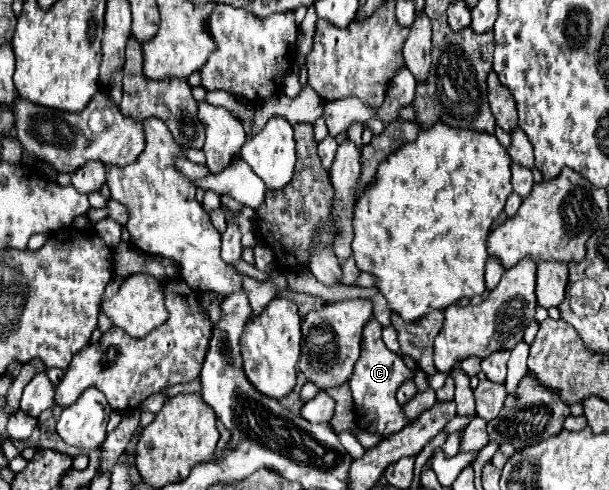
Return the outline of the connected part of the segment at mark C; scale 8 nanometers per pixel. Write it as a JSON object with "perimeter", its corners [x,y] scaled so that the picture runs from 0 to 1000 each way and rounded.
{"perimeter":[[[608,651],[598,667],[594,688],[594,720],[591,733],[581,745],[581,761],[571,778],[581,831],[585,831],[585,859],[588,871],[604,876],[611,884],[624,884],[627,892],[637,892],[644,884],[654,884],[663,867],[673,859],[663,851],[657,822],[650,818],[650,794],[667,778],[677,773],[677,753],[667,749],[660,729],[654,720],[644,720],[631,696],[627,696],[627,663],[617,651]]]}

